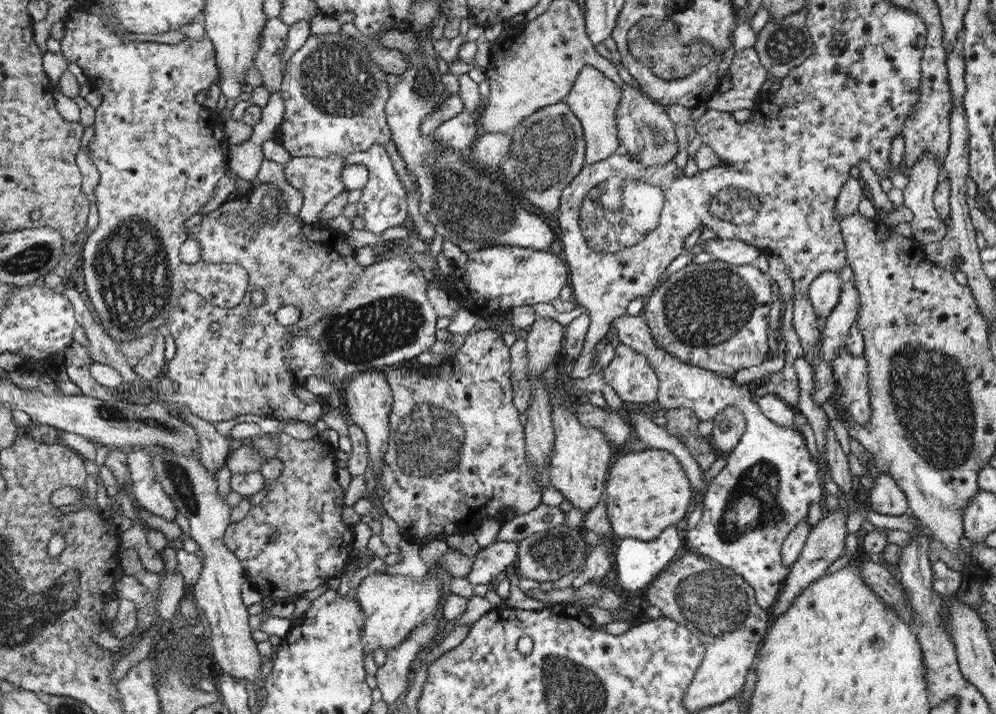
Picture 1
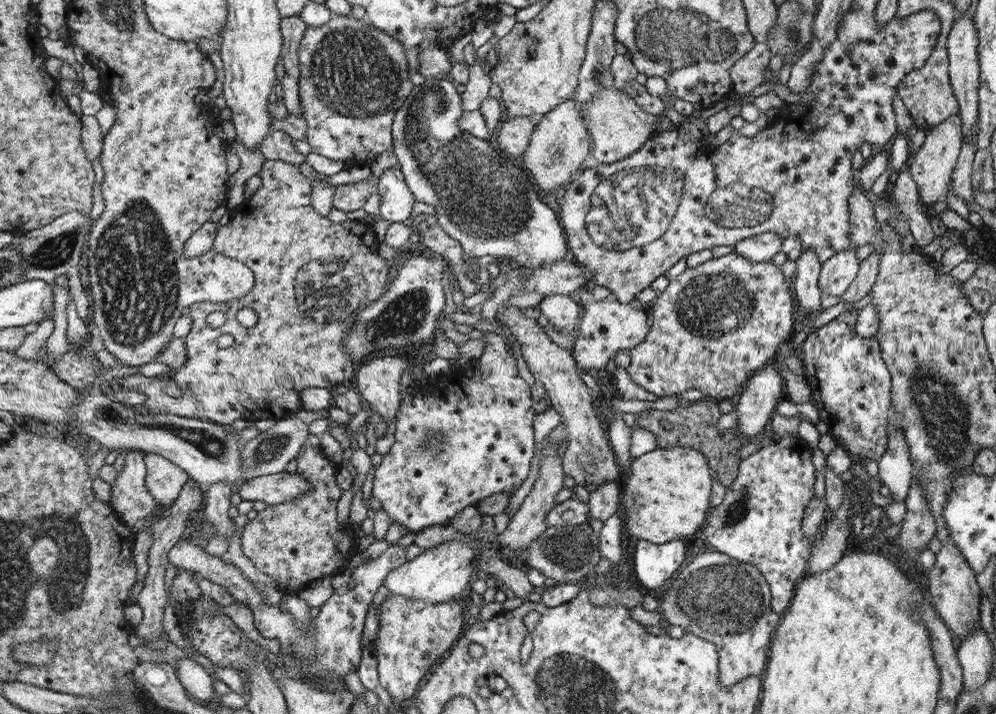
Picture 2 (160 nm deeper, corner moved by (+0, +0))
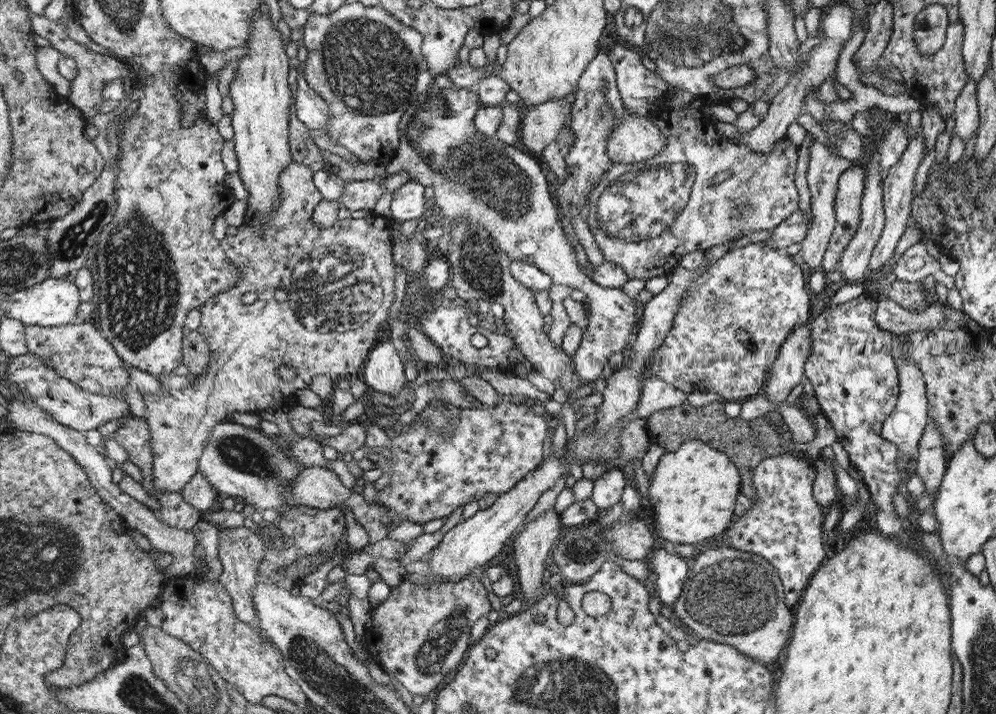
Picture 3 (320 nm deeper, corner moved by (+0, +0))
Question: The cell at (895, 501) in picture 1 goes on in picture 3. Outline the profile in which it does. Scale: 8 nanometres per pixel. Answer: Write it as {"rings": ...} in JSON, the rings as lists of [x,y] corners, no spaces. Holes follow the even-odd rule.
{"rings":[[[902,355],[895,360],[899,376],[900,395],[894,411],[882,423],[882,437],[899,448],[897,467],[905,469],[909,462],[916,457],[919,441],[922,439],[928,420],[928,404],[926,398],[926,382],[922,380],[922,372],[908,355]]]}

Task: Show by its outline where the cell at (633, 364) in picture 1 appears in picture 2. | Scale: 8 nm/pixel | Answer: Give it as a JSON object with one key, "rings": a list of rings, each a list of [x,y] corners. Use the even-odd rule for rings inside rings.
{"rings":[[[734,252],[694,268],[687,266],[646,308],[651,327],[646,338],[628,350],[631,360],[627,374],[635,384],[660,398],[696,389],[716,401],[734,401],[743,394],[752,372],[777,359],[780,342],[792,334],[794,300],[790,283],[772,260],[754,262]]]}

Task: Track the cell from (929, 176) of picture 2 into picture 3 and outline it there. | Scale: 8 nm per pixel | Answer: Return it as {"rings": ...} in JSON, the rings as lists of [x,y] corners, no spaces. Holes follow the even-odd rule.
{"rings":[[[968,80],[956,99],[954,115],[956,116],[956,129],[948,131],[953,138],[954,132],[967,143],[968,139],[977,132],[980,122],[978,108],[977,86],[974,81]]]}

